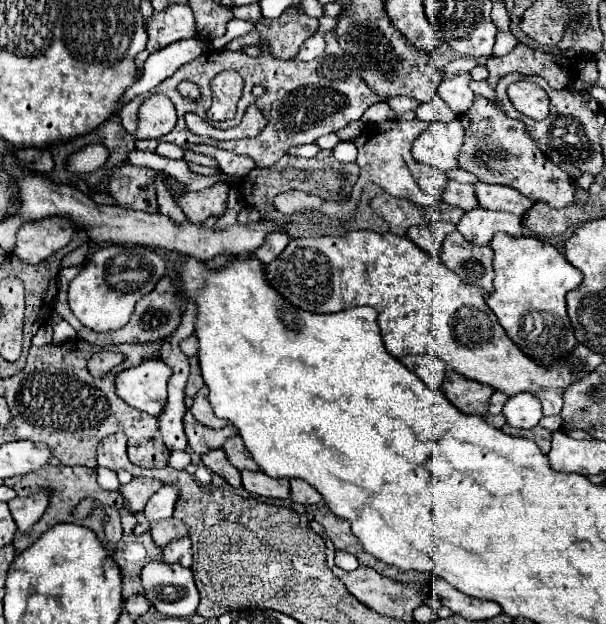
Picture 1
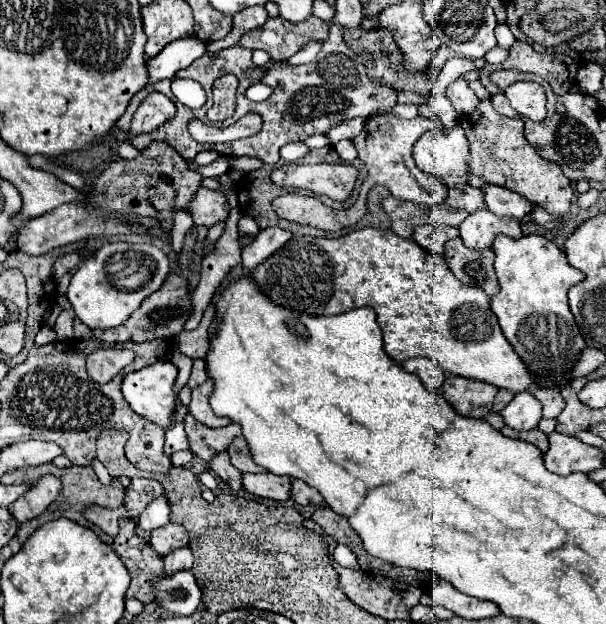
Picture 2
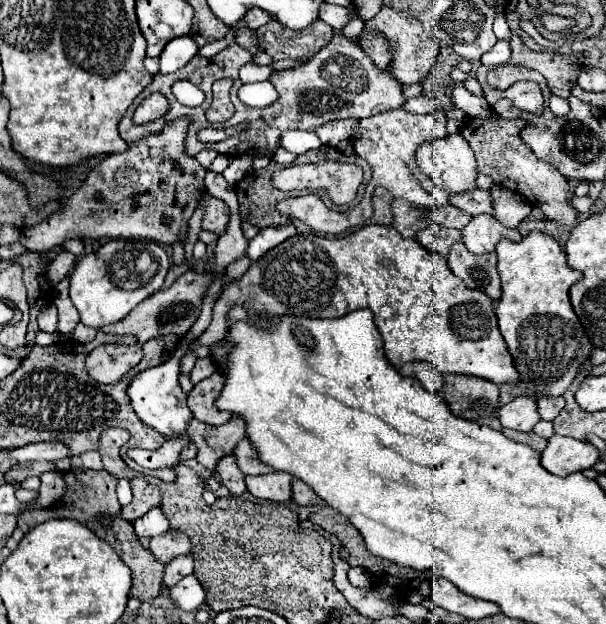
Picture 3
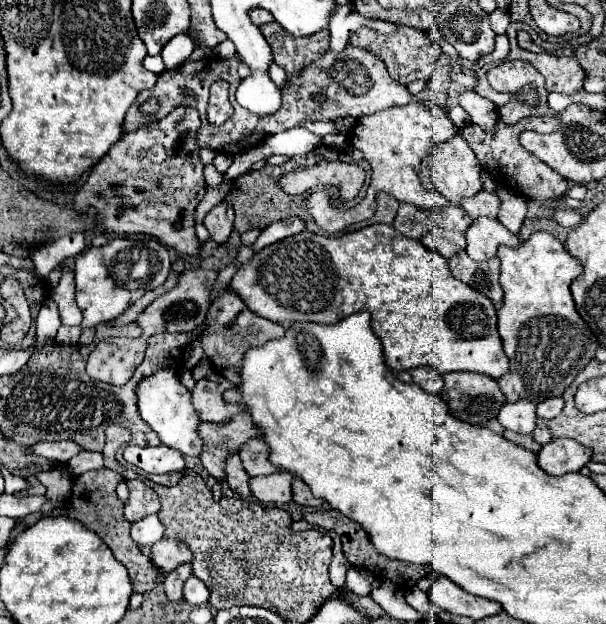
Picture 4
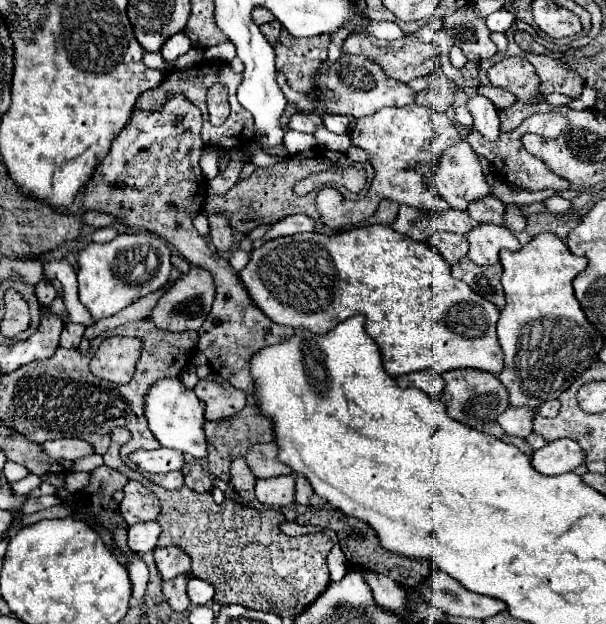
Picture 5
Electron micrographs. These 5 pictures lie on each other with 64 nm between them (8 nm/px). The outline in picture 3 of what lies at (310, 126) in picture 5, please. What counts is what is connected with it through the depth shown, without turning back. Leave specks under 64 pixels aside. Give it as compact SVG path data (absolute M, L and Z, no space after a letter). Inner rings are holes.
M334 120L330 124L324 124L316 128L316 134L324 144L336 146L342 140L352 140L352 136L358 132L358 120Z

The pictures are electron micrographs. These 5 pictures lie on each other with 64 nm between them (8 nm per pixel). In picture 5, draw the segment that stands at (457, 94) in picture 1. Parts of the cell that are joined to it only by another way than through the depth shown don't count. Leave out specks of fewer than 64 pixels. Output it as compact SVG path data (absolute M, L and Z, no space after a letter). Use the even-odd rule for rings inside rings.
M470 96L466 102L472 118L474 118L474 128L486 138L486 140L496 140L500 134L500 120L498 120L498 110L496 106L484 98L484 96Z

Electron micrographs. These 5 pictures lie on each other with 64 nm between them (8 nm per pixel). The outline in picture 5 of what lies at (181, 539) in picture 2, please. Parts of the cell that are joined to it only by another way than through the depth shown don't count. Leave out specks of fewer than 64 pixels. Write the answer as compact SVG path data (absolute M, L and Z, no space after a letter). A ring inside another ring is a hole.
M178 546L154 548L154 562L164 580L176 578L182 572L190 572L190 556Z

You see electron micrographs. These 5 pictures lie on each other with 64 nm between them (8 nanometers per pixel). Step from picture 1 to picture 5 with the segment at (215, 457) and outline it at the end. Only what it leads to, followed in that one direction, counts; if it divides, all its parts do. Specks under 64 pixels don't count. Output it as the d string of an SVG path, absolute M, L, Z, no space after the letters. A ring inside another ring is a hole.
M244 458L232 460L232 464L230 464L230 484L242 496L244 502L252 502L254 500L256 476L250 472L250 468L244 462Z

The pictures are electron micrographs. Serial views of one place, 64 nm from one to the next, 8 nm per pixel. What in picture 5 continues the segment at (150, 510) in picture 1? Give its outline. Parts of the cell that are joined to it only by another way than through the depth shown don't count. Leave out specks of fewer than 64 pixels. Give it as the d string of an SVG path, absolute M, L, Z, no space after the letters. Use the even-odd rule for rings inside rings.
M144 522L144 524L134 524L130 526L128 534L128 548L142 554L148 550L156 548L160 536L160 526L156 522Z

